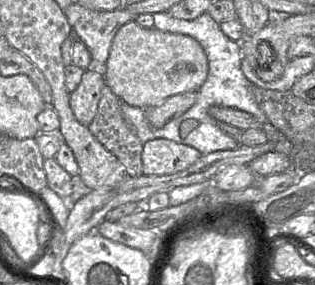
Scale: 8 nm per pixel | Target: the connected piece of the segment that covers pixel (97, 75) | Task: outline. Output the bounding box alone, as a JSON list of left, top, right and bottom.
[70,68,105,126]

